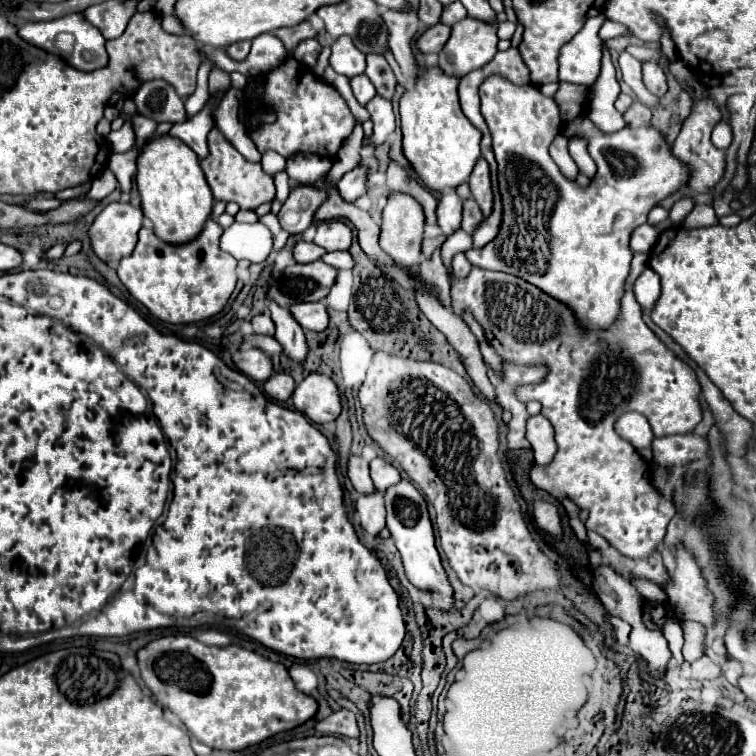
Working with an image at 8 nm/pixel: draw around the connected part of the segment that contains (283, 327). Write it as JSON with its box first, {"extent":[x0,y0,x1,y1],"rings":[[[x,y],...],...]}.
{"extent":[269,302,309,364],"rings":[[[271,302],[269,310],[271,310],[271,318],[277,326],[275,340],[281,344],[283,356],[291,358],[295,364],[303,364],[309,354],[309,346],[307,346],[303,328],[295,322],[295,318],[291,316],[291,312],[287,308],[279,308],[275,302]]]}

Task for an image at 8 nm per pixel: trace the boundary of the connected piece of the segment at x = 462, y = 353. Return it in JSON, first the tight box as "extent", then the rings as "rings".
{"extent":[415,288,497,402],"rings":[[[421,288],[415,292],[415,300],[417,300],[419,310],[431,320],[431,324],[437,330],[441,330],[445,334],[449,344],[457,350],[459,358],[463,360],[463,364],[467,368],[467,374],[471,376],[477,390],[485,396],[485,400],[497,402],[495,390],[493,390],[493,386],[491,386],[491,382],[487,378],[487,368],[485,368],[483,356],[479,352],[477,340],[471,334],[471,330],[467,328],[467,324],[461,320],[461,316],[457,316],[451,310],[443,308],[439,304],[439,300],[433,298],[431,292],[425,292]]]}

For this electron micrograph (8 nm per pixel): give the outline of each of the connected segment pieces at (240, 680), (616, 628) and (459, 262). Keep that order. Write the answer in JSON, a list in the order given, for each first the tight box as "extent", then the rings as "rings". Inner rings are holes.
[{"extent":[137,636,319,750],"rings":[[[167,636],[149,642],[137,652],[143,682],[157,696],[163,708],[169,708],[199,742],[217,750],[245,750],[279,732],[293,730],[315,716],[319,704],[313,696],[295,688],[283,664],[271,662],[243,646],[205,646],[191,636]]]},{"extent":[605,616,631,644],"rings":[[[605,616],[605,620],[613,626],[613,638],[617,640],[617,644],[627,644],[627,638],[629,638],[629,630],[631,626],[627,622],[623,622],[621,618],[615,618],[615,616]]]},{"extent":[453,254,471,280],"rings":[[[455,254],[455,256],[453,256],[453,274],[455,274],[459,280],[463,280],[463,278],[467,278],[469,272],[471,272],[469,260],[467,260],[463,254]]]}]

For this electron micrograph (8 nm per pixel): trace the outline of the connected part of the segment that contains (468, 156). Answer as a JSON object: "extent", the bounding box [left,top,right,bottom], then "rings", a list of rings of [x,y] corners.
{"extent":[399,66,481,192],"rings":[[[437,66],[423,68],[417,74],[413,90],[405,90],[399,100],[403,152],[425,186],[437,192],[467,182],[475,162],[481,156],[481,132],[475,130],[475,126],[463,116],[457,86],[459,76],[449,76]]]}

